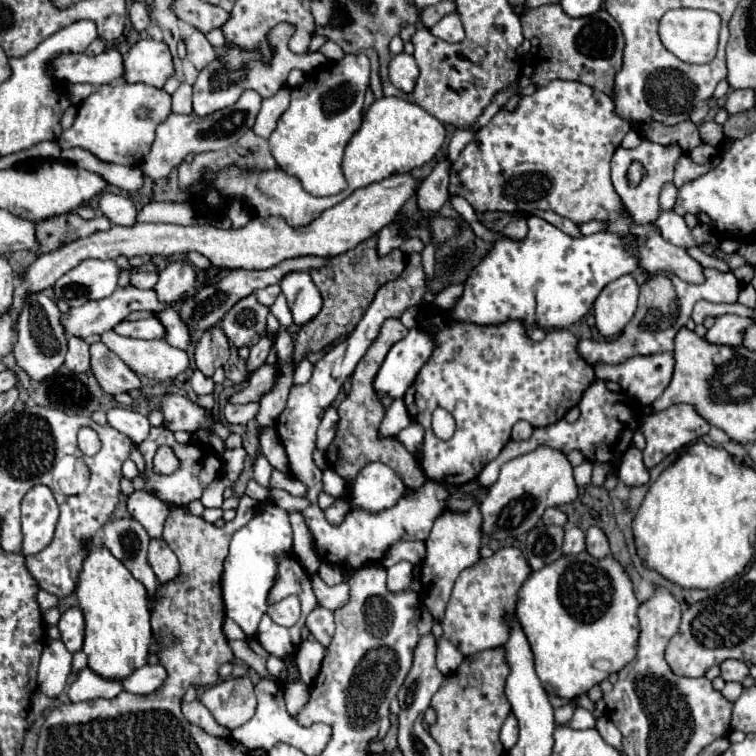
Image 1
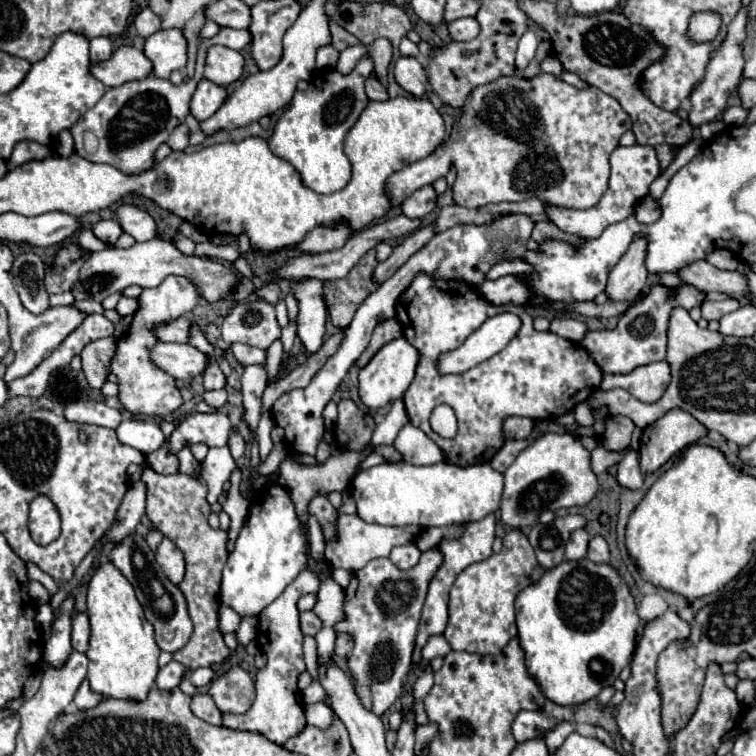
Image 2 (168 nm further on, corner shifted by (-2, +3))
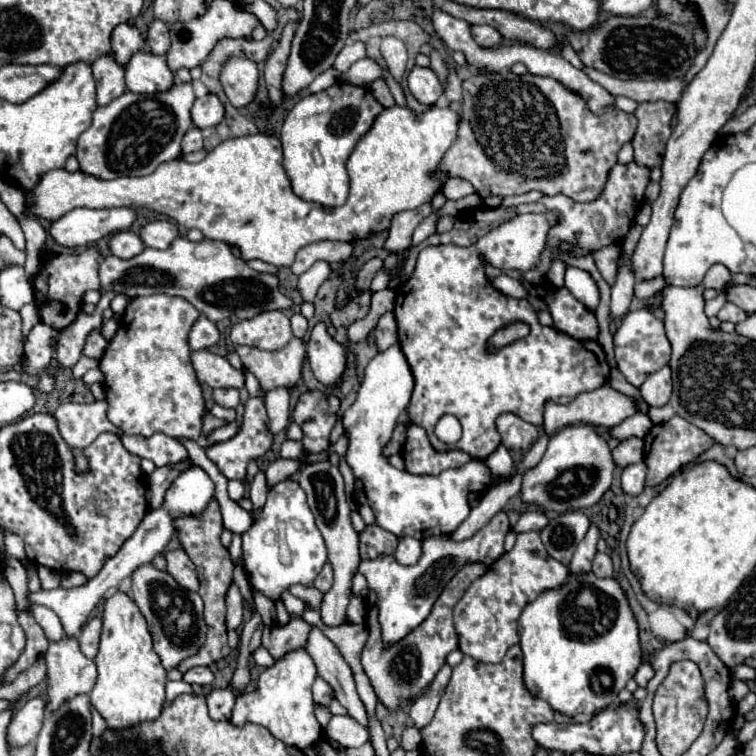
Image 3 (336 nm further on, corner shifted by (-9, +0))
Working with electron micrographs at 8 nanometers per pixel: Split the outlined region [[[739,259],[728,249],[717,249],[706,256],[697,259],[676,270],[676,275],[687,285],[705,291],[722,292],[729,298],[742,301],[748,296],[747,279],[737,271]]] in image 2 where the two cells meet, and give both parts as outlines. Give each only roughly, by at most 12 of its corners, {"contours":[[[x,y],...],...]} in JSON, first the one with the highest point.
{"contours":[[[717,249],[706,261],[718,269],[737,270],[739,259],[728,249]],[[706,258],[675,273],[706,294],[739,302],[749,293],[739,271],[718,269]]]}

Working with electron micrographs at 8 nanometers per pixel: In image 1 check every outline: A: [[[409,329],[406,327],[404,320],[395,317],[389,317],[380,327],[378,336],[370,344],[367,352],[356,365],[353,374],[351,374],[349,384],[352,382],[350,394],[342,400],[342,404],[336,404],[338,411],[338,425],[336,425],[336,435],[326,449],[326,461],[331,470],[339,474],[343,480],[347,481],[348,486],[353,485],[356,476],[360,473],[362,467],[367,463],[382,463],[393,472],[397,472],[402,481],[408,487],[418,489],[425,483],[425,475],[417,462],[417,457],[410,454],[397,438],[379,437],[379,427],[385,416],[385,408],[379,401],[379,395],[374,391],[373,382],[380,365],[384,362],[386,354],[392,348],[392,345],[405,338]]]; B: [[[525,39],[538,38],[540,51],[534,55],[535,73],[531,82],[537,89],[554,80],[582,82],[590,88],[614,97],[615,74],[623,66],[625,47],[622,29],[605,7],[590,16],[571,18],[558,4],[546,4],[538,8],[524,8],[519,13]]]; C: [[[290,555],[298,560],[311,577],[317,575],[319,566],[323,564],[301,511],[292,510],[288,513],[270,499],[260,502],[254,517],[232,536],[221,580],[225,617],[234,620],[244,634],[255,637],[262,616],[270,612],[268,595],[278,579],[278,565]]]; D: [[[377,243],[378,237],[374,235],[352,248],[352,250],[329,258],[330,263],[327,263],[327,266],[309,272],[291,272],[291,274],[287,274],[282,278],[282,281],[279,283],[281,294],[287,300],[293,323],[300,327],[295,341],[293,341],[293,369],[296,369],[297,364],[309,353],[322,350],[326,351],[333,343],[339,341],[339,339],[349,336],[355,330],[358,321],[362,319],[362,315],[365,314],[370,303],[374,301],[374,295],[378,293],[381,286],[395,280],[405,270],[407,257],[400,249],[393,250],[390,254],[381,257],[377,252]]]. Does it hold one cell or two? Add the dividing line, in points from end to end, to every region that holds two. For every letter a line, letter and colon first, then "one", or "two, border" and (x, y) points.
A: one
B: one
C: two, border (289, 513), (292, 534), (293, 554)
D: two, border (309, 272), (309, 276), (321, 296), (322, 305), (319, 312), (300, 327)

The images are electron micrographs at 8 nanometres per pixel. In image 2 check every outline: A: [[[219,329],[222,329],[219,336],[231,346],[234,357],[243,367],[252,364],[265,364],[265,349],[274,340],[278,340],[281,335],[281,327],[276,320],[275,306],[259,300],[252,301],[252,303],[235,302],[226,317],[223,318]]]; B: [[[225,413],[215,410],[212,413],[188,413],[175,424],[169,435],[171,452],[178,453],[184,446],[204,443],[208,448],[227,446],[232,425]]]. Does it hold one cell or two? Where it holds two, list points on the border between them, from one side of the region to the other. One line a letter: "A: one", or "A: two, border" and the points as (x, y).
A: two, border (231, 346), (235, 342), (243, 342), (264, 350)
B: one

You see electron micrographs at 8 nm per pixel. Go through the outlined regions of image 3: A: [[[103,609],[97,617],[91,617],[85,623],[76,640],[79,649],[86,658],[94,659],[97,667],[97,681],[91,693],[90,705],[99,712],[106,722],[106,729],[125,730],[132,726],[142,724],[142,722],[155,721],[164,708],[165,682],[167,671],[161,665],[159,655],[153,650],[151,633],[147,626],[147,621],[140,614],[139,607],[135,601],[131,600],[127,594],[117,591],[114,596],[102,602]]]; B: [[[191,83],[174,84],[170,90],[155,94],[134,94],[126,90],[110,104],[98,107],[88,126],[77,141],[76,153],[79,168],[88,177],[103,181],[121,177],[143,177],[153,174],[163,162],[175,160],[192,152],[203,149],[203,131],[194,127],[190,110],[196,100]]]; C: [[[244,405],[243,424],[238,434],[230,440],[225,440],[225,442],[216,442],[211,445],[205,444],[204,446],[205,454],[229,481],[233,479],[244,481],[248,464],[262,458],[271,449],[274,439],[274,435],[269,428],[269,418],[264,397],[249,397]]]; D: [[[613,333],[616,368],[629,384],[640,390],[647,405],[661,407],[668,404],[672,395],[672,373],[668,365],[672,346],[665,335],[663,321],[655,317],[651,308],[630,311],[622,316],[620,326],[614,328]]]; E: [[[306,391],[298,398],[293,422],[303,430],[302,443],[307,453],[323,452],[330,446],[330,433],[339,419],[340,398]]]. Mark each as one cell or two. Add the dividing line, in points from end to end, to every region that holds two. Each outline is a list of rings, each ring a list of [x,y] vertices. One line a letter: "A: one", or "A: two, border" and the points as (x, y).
A: two, border (100, 615), (101, 632), (94, 658)
B: two, border (193, 127), (182, 136), (180, 141), (179, 147), (182, 155)
C: one
D: two, border (667, 365), (663, 365), (651, 373), (637, 388)
E: one

